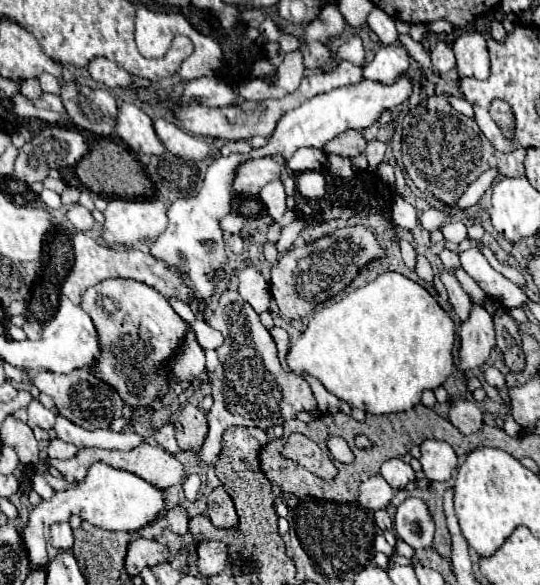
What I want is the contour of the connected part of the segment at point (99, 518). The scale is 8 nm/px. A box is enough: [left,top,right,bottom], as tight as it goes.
[22,463,164,569]

